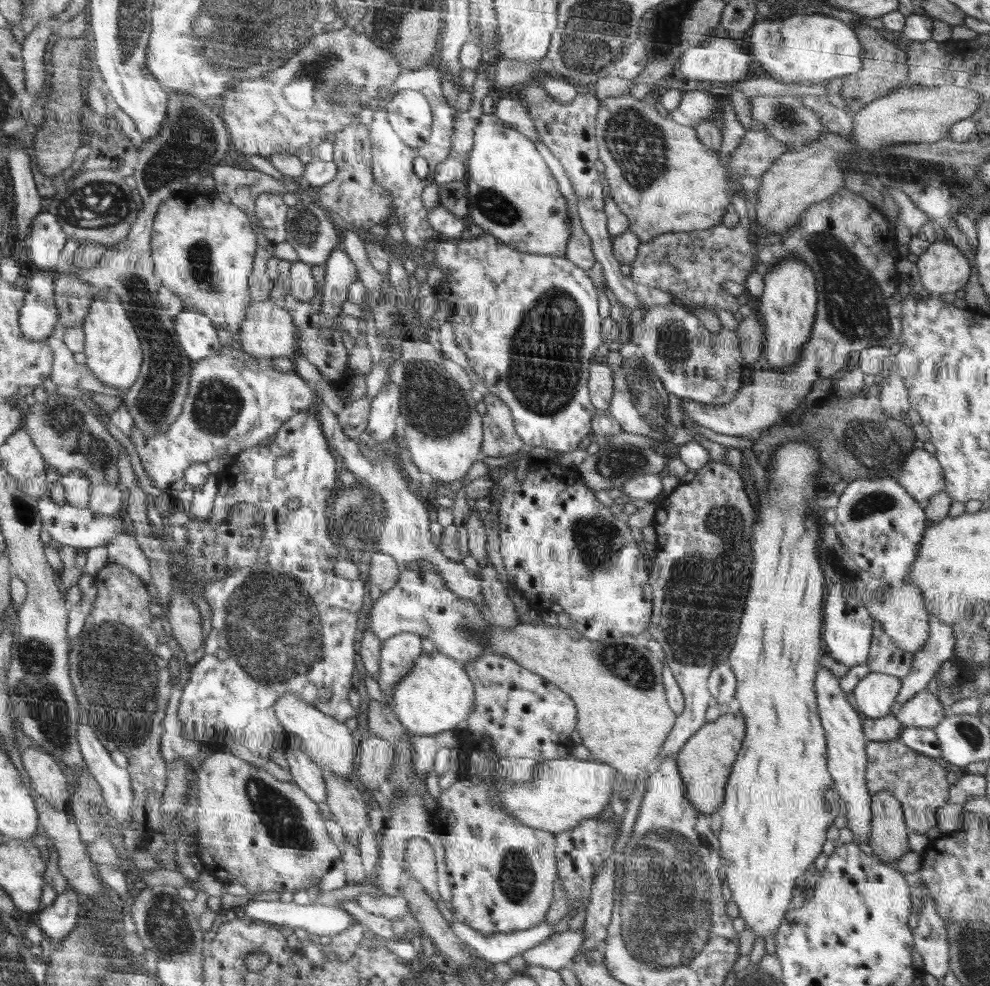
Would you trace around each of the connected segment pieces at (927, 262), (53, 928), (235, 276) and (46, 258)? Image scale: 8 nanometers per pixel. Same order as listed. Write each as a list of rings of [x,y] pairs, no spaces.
[[[947,235],[931,243],[917,261],[920,282],[933,296],[963,290],[972,267]]]
[[[72,887],[64,893],[57,895],[56,900],[43,910],[39,915],[38,924],[44,938],[50,938],[52,946],[58,949],[61,940],[81,920],[78,916],[78,900],[80,895]]]
[[[193,193],[182,200],[182,206],[176,204],[176,196],[165,200],[153,220],[154,274],[161,287],[181,298],[185,309],[198,309],[236,335],[247,318],[250,304],[248,279],[256,252],[252,221],[237,205],[224,203],[216,195]]]
[[[43,210],[30,225],[28,234],[25,236],[24,244],[28,250],[31,270],[45,270],[55,272],[64,262],[64,252],[68,237],[56,217],[47,210]]]

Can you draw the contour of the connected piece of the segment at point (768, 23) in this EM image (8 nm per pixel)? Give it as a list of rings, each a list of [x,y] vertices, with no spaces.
[[[822,14],[777,20],[759,17],[749,43],[755,64],[782,83],[826,86],[835,78],[862,70],[862,45],[847,18],[840,21]]]

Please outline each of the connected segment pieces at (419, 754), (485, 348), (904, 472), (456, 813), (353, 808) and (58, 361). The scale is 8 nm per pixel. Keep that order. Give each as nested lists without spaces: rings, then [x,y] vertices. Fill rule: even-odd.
[[[446,731],[435,735],[411,735],[413,744],[412,770],[425,783],[428,772],[434,770],[435,756],[440,748],[451,748],[456,743],[453,731]]]
[[[488,233],[473,237],[469,241],[452,240],[441,236],[434,250],[436,250],[436,267],[444,273],[444,279],[436,289],[440,299],[445,300],[449,306],[447,321],[452,325],[456,344],[466,354],[469,364],[482,384],[492,395],[501,397],[509,405],[518,436],[525,441],[526,447],[541,446],[559,453],[576,450],[580,440],[584,440],[590,434],[590,420],[594,418],[594,404],[590,404],[592,394],[589,392],[590,358],[602,340],[602,318],[598,316],[598,294],[592,280],[586,276],[582,268],[574,266],[574,263],[566,257],[520,252]]]
[[[914,448],[895,477],[906,492],[921,504],[945,490],[943,468],[935,455],[924,448]]]
[[[490,774],[487,777],[458,779],[448,789],[441,791],[439,795],[438,818],[443,824],[440,826],[438,832],[443,840],[445,848],[446,868],[448,872],[448,882],[452,888],[452,899],[447,903],[447,916],[457,922],[467,924],[470,928],[477,930],[485,935],[493,935],[496,933],[509,933],[512,931],[525,931],[528,927],[536,927],[538,923],[545,920],[548,906],[552,904],[552,886],[556,880],[556,844],[557,839],[555,833],[538,830],[532,828],[530,825],[522,824],[513,814],[506,812],[501,804],[495,799],[495,788],[497,788],[497,781],[504,781],[506,779],[497,780]]]
[[[326,768],[322,773],[328,791],[326,801],[332,817],[341,824],[346,839],[358,846],[361,832],[364,831],[364,826],[368,826],[366,802],[350,779],[336,776]]]
[[[58,321],[52,334],[46,338],[49,347],[53,349],[53,368],[50,375],[50,380],[56,386],[71,386],[71,388],[83,388],[91,393],[101,393],[110,399],[121,396],[123,392],[117,388],[106,386],[100,382],[88,365],[76,363],[74,353],[65,345],[63,334],[65,326]]]

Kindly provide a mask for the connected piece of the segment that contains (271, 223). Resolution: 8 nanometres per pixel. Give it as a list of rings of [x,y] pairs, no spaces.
[[[272,192],[265,193],[256,202],[258,222],[265,228],[265,235],[276,244],[286,241],[288,231],[288,220],[286,204],[282,202],[282,196]]]

